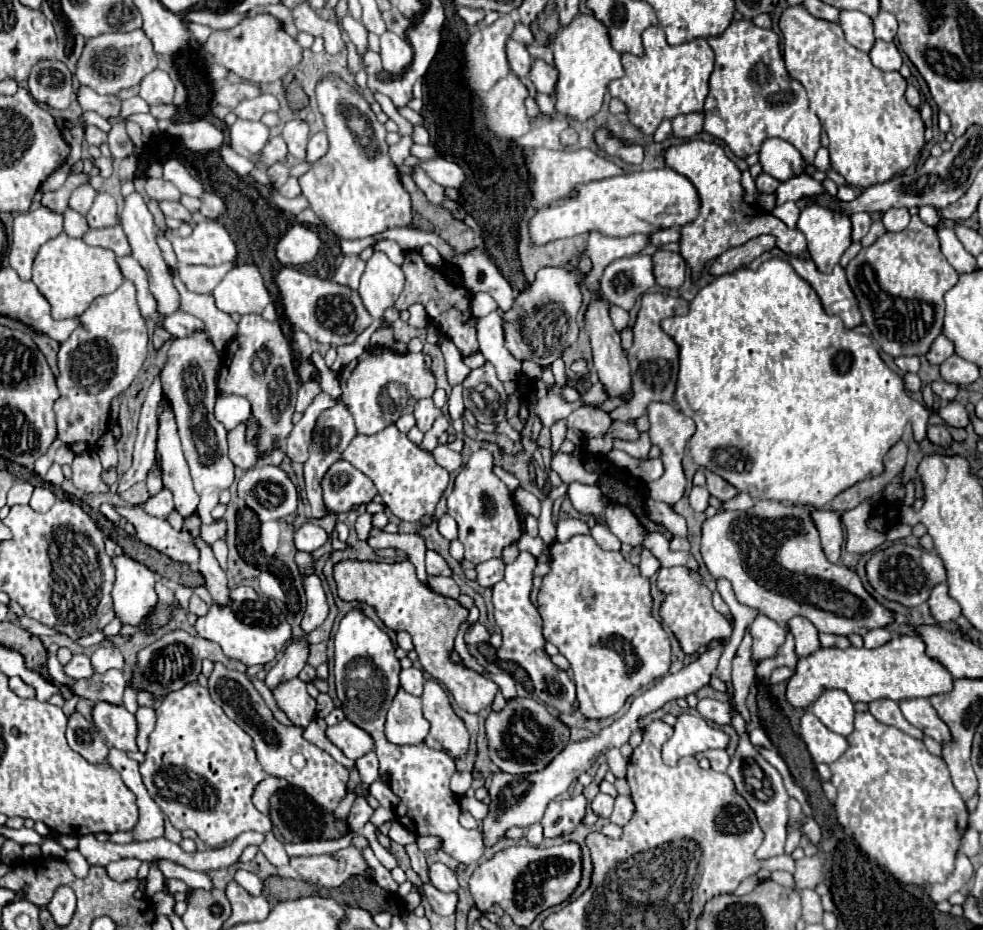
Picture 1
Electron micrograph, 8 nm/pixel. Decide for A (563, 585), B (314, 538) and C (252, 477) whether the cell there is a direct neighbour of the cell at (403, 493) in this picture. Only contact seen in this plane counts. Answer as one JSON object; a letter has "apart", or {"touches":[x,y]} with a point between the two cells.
{"A":"apart","B":"apart","C":"apart"}

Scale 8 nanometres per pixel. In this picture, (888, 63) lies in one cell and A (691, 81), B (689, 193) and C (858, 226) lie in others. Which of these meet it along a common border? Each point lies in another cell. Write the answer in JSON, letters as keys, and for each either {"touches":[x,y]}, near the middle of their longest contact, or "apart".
{"A":"apart","B":"apart","C":"apart"}

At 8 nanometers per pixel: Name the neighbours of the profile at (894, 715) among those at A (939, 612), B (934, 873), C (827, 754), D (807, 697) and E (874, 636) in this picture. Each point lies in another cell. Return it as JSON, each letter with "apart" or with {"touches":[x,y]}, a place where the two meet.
{"A":"apart","B":{"touches":[893,726]},"C":"apart","D":{"touches":[883,698]},"E":"apart"}

